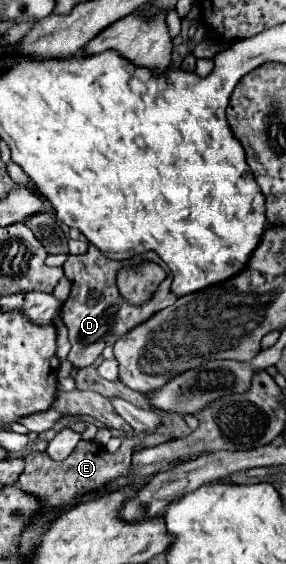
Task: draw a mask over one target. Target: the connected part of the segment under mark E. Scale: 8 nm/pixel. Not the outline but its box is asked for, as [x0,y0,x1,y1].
[18,433,170,511]

